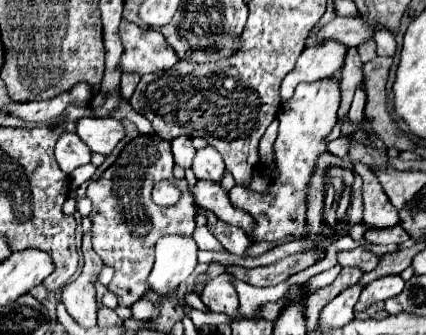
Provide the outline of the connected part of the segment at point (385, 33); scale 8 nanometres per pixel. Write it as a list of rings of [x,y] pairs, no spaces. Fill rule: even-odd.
[[[382,28],[374,34],[374,40],[378,44],[378,54],[384,54],[384,56],[392,56],[394,50],[396,50],[396,40],[394,34],[388,30],[388,28]]]

